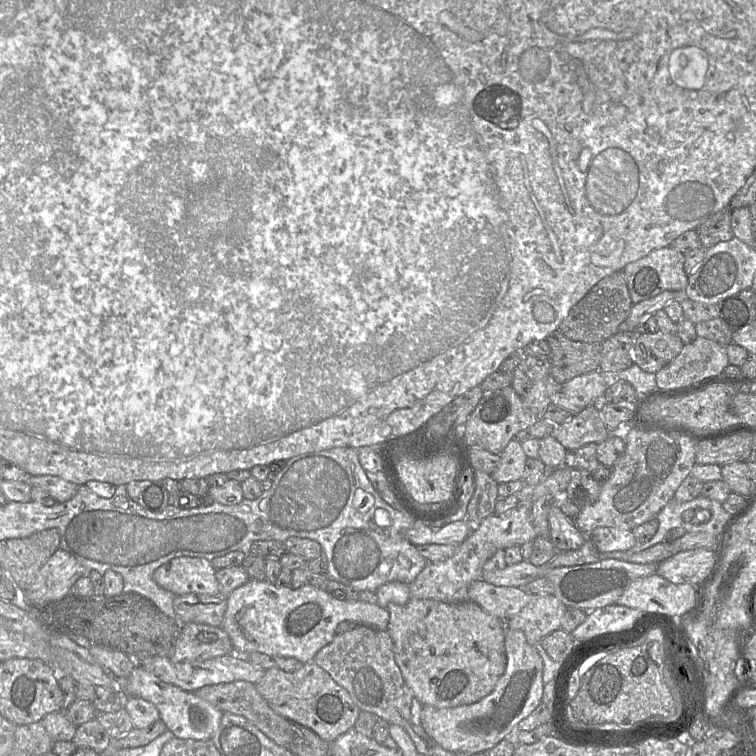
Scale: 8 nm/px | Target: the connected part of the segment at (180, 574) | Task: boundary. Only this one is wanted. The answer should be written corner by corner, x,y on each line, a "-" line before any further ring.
178,557
157,568
155,582
176,596
205,594
218,596
216,569
210,560
200,557

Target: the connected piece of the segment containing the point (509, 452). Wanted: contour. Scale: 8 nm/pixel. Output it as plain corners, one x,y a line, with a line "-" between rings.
512,439
500,453
500,464
491,473
492,478
497,483
521,480
527,458
521,442

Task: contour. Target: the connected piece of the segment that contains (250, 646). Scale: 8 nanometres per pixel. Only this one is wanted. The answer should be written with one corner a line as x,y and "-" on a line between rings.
249,579
227,596
221,628
228,634
234,652
238,655
261,652
295,658
304,664
311,662
315,654
333,640
340,622
353,621
357,625
387,630
389,619
389,611
377,603
359,599
339,600
311,585
293,589
276,587
266,579

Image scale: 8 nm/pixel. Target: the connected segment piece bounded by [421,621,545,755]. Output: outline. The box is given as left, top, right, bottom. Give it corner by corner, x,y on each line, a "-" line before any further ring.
507,621
506,622
506,634
505,634
505,651
506,651
506,669
503,673
503,675
499,678
497,684
495,685
495,688
493,691
479,700
478,702
475,702
473,704
468,705
461,705
457,707
452,708
437,708
434,706
424,705
421,711
421,725
424,729
424,731
427,733
428,736
430,736
436,743
438,743
442,748
444,748
447,751
458,753
461,755
467,755
467,754
473,754
477,752
488,752
490,749
495,747
500,741
513,737
514,734
517,731
517,725
518,723
528,717
536,708
537,706
542,702
542,695
544,691
544,683
543,683
543,660
540,657
539,653
535,649
535,647
527,642
526,636
523,631
516,630
516,629
510,629
507,627

